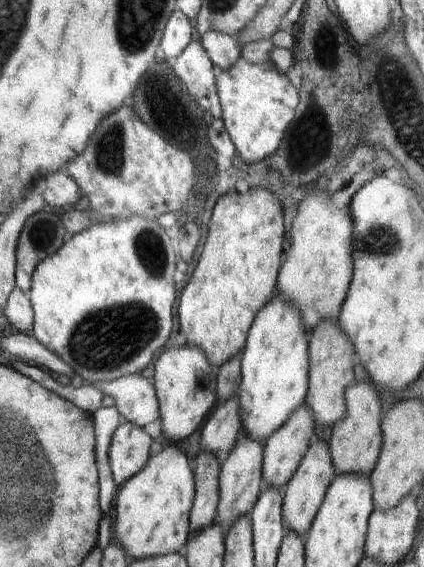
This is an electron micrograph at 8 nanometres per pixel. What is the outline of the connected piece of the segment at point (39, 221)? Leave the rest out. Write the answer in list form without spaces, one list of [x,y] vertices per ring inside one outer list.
[[[37,212],[29,217],[21,230],[16,245],[16,287],[29,295],[32,289],[32,275],[39,263],[64,245],[64,225],[57,212]]]

